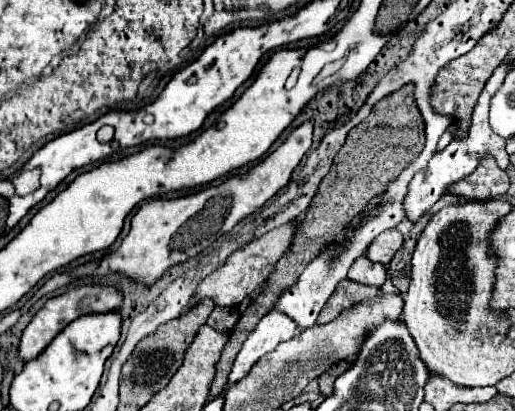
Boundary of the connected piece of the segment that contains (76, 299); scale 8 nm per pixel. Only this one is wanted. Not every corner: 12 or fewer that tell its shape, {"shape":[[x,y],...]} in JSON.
{"shape":[[81,285],[49,299],[21,337],[35,359],[71,321],[121,305],[113,285]]}

